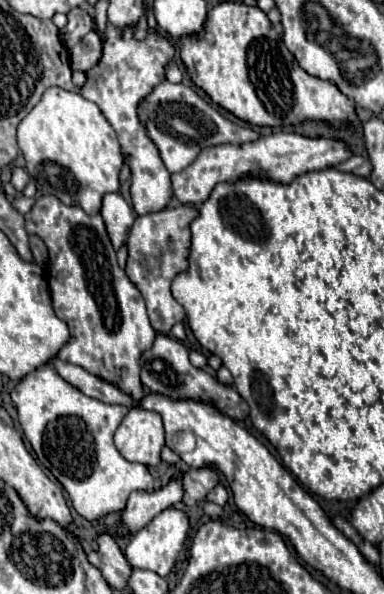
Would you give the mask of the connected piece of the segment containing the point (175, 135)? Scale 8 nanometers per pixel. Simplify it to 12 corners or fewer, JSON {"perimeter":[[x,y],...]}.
{"perimeter":[[164,81],[138,115],[170,173],[260,137]]}

